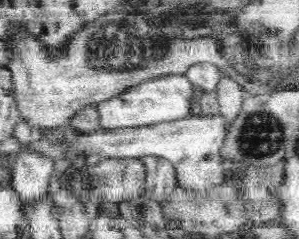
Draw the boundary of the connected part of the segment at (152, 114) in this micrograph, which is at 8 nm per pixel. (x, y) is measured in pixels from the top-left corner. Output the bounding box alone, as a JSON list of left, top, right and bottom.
[96,73,196,130]

